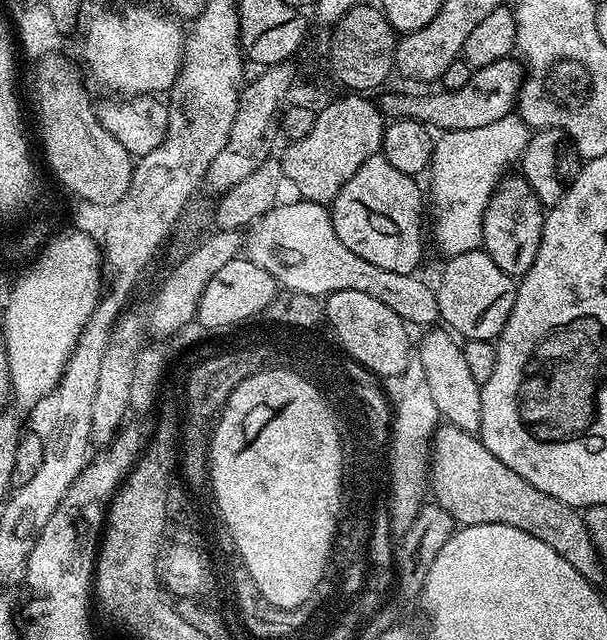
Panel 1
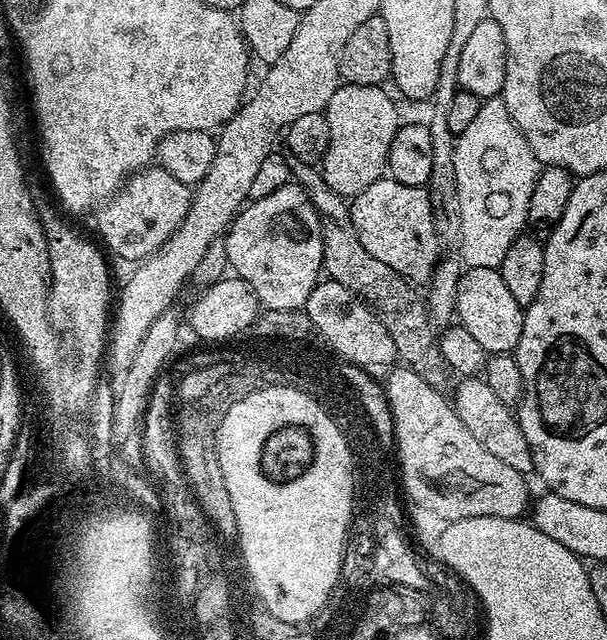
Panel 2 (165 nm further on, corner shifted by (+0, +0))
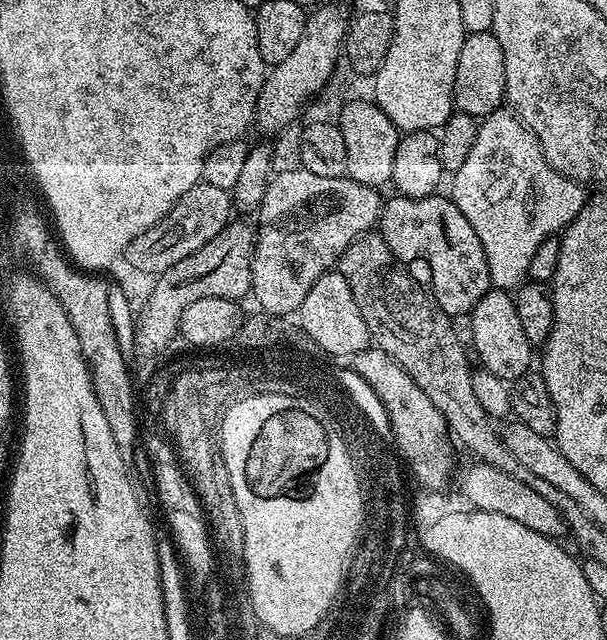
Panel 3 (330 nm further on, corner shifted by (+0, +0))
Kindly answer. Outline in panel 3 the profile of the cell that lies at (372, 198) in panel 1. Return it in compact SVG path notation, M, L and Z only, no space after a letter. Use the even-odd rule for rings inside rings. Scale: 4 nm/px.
M399 194L393 195L393 200L385 199L380 209L378 234L390 246L390 250L399 260L425 260L428 272L432 275L431 295L436 301L436 307L450 318L467 317L472 308L492 288L490 270L486 266L486 254L482 250L482 242L478 242L478 234L474 234L474 226L466 222L466 214L458 210L458 206L447 195L433 194L426 198L410 198Z

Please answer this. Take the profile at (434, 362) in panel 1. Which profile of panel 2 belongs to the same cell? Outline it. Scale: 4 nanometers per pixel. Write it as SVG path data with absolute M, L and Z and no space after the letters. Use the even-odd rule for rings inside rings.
M479 375L461 379L459 382L461 384L456 388L454 407L466 430L469 430L490 454L497 455L502 462L519 473L529 475L534 470L533 458L525 435L521 432L521 426L509 405L504 404L502 398L498 398L498 394L494 394L494 390L490 390L488 383Z

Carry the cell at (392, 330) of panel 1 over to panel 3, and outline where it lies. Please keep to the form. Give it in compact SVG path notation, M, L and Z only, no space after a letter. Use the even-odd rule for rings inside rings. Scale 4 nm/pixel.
M339 270L323 272L318 282L310 286L310 294L306 294L298 313L298 324L317 349L320 347L332 356L351 358L370 344L368 327L358 310L358 302L354 302L354 294L350 294L350 286L346 286L346 278L342 278Z

